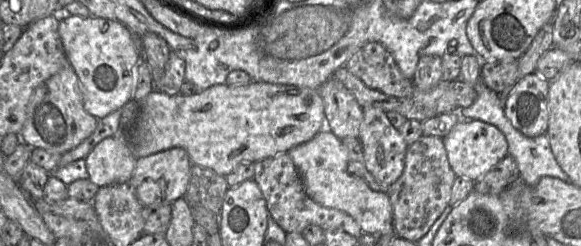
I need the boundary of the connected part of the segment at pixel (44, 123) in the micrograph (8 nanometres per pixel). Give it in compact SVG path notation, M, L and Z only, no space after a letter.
M68 62L34 90L20 139L31 148L39 147L62 155L89 137L94 132L97 121L84 109L78 77Z

